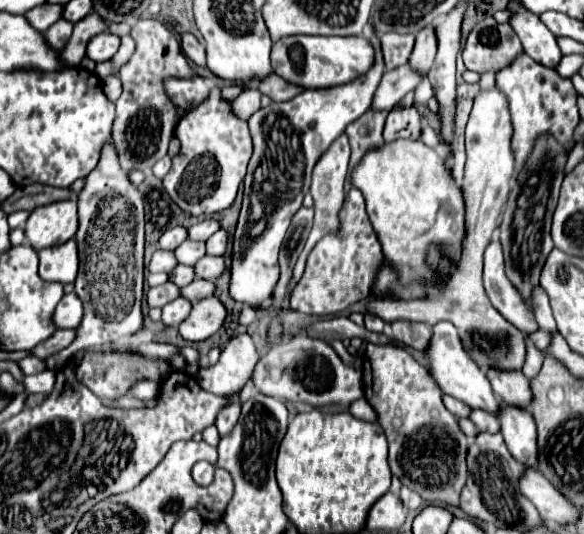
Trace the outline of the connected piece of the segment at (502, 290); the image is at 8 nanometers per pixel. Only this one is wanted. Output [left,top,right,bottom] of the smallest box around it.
[483,231,537,331]

